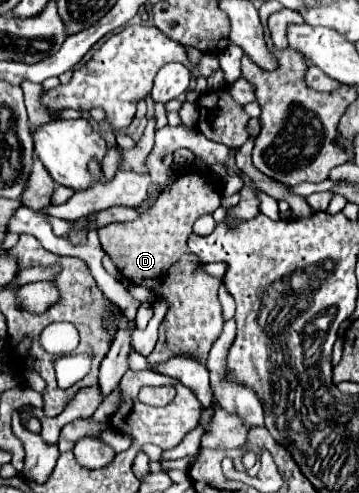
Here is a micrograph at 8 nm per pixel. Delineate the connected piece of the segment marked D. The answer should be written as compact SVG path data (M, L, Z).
M183 175L175 183L171 183L165 193L159 197L159 201L141 217L129 223L111 223L99 229L99 239L103 251L113 259L119 273L135 285L147 287L155 297L161 297L169 303L165 321L159 325L159 341L155 351L151 353L151 361L165 361L171 355L191 353L197 355L201 361L207 359L207 353L213 345L213 341L219 337L223 327L223 309L217 297L219 279L205 273L203 265L199 263L199 257L193 255L187 247L187 237L193 233L195 221L205 213L213 213L221 205L220 194L199 175Z

